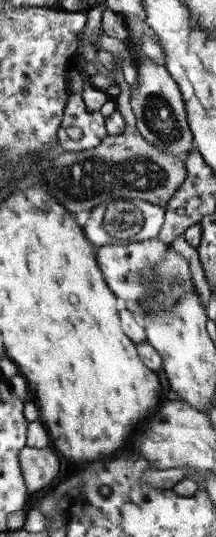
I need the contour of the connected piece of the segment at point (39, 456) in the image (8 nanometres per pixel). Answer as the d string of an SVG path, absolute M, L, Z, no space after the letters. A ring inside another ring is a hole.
M51 446L24 447L19 454L19 465L30 493L46 488L60 474L60 460Z

